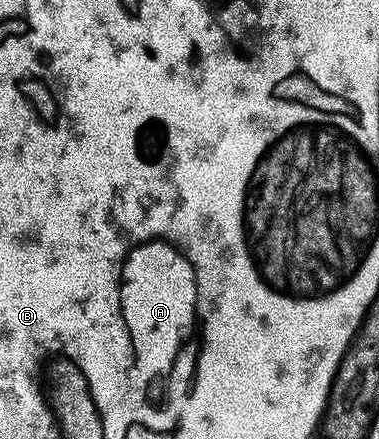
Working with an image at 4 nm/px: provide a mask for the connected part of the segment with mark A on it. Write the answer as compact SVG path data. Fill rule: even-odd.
M141 243L128 253L122 266L122 316L132 341L134 367L143 380L161 380L170 374L182 346L196 327L196 273L173 243Z

